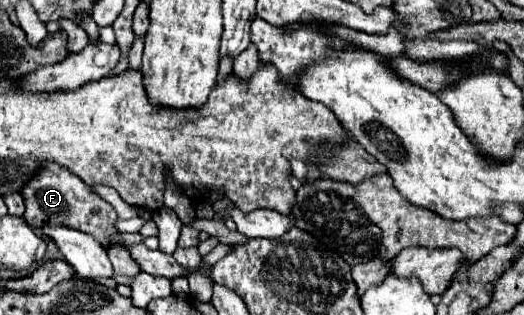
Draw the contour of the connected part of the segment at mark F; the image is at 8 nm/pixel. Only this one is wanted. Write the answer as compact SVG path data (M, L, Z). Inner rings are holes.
M45 164L39 174L35 178L31 178L31 182L27 182L27 186L21 192L25 196L25 220L29 222L29 226L43 236L43 228L47 224L53 226L69 226L81 232L91 234L97 242L101 242L105 248L111 246L111 236L119 234L119 230L115 228L117 222L117 214L113 210L113 206L109 202L105 202L91 186L85 186L85 182L81 182L81 178L77 178L75 174L71 174L69 170L55 166L55 164Z

